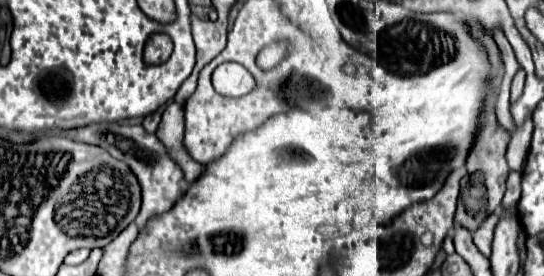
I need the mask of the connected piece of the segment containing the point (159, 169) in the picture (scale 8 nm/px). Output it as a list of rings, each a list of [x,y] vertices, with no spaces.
[[[111,123],[111,125],[87,125],[87,127],[79,127],[73,129],[69,133],[65,133],[67,137],[81,141],[81,143],[91,143],[91,145],[99,145],[105,151],[109,151],[115,159],[127,163],[127,167],[135,173],[139,185],[141,185],[141,195],[143,195],[143,205],[141,211],[135,219],[135,225],[139,229],[145,227],[145,223],[151,217],[163,215],[167,211],[173,209],[173,205],[183,197],[183,169],[177,165],[177,161],[173,161],[169,157],[169,151],[165,149],[165,145],[157,139],[157,135],[147,133],[141,125],[119,125],[119,123]]]

